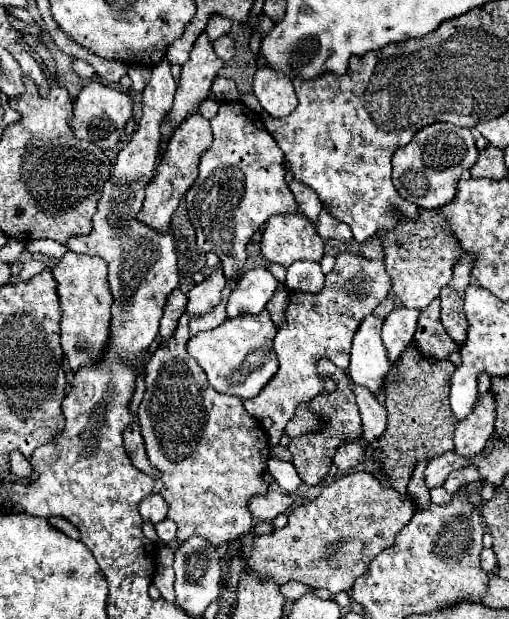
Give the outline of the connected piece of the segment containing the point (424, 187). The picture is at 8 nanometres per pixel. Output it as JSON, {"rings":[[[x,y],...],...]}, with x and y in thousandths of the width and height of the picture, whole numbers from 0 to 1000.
{"rings":[[[849,199],[825,208],[798,237],[786,237],[770,250],[770,292],[790,321],[825,338],[864,338],[892,321],[900,289],[935,263],[935,257],[939,241],[923,208],[888,199]]]}

